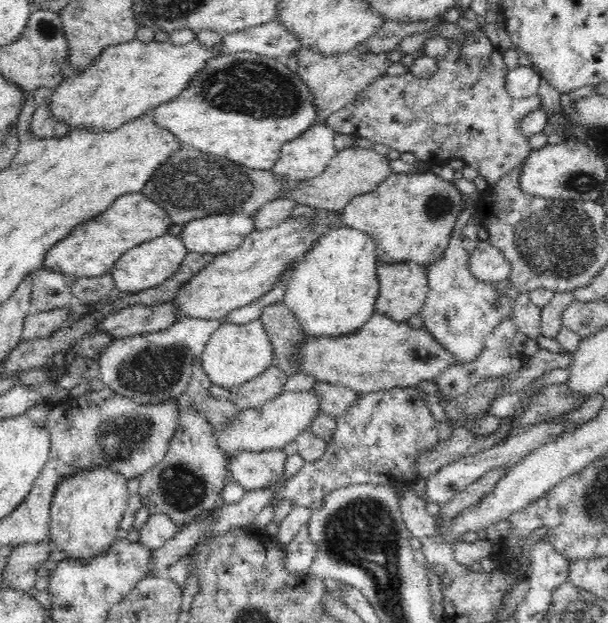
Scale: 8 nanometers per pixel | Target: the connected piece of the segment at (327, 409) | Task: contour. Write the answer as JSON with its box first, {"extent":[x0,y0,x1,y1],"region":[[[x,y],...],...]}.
{"extent":[311,381,359,418],"region":[[[317,381],[311,390],[319,396],[319,413],[336,418],[343,415],[351,405],[355,405],[359,394],[341,384],[333,385],[327,382]]]}

